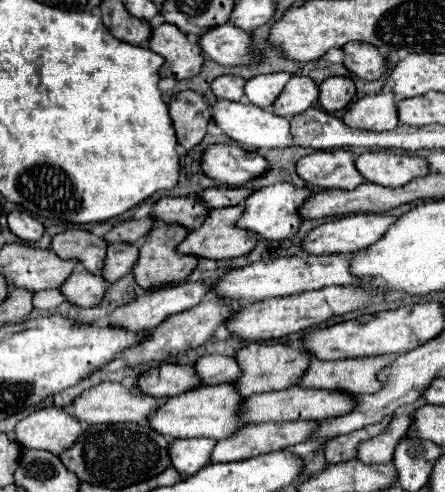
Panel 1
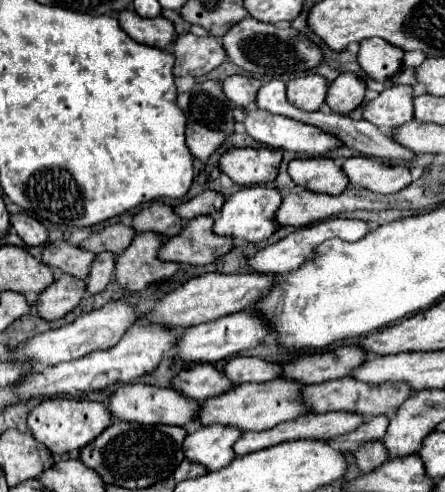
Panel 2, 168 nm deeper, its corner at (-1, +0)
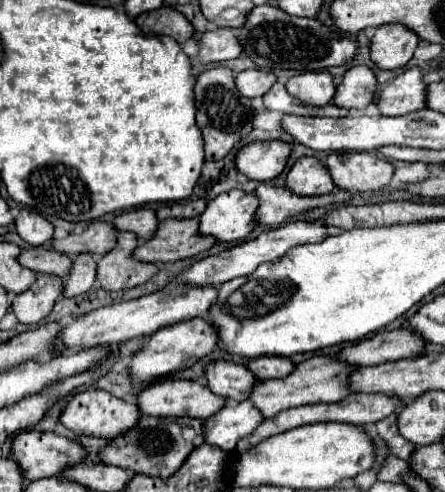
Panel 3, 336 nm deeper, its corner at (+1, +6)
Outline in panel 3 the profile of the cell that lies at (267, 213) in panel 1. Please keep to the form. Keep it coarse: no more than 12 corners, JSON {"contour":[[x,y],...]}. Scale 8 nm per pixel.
{"contour":[[230,190],[208,202],[200,234],[220,242],[254,230],[258,198]]}

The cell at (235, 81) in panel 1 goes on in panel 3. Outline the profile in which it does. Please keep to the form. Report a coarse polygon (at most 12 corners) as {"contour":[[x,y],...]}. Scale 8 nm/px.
{"contour":[[244,70],[236,88],[248,98],[264,96],[276,76],[268,70]]}

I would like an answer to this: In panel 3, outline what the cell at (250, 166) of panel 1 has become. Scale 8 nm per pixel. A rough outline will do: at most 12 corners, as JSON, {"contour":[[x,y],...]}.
{"contour":[[252,142],[236,154],[236,166],[250,180],[282,174],[292,144]]}

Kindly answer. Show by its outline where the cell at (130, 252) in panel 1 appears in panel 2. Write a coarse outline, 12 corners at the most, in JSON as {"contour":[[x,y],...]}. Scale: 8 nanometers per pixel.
{"contour":[[96,254],[88,276],[88,292],[102,292],[114,278],[116,256]]}

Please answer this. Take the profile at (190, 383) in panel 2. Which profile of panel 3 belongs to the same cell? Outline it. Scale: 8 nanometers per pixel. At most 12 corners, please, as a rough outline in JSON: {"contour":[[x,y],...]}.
{"contour":[[208,364],[214,394],[246,400],[258,378],[244,364]]}

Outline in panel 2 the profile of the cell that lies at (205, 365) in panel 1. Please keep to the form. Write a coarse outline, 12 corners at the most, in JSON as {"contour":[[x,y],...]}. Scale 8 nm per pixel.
{"contour":[[252,356],[226,360],[222,372],[232,384],[266,382],[280,368]]}

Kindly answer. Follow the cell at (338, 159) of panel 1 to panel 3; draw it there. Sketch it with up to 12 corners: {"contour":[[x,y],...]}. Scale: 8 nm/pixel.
{"contour":[[304,156],[286,174],[296,196],[334,190],[324,162]]}

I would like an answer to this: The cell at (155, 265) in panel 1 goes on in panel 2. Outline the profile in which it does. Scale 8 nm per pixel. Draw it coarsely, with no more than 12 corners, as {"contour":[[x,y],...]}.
{"contour":[[136,234],[116,260],[116,282],[140,292],[180,264],[158,258],[164,236]]}

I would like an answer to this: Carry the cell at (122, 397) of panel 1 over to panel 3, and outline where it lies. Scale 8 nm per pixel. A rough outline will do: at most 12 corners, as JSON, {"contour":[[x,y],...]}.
{"contour":[[194,380],[146,386],[148,416],[214,416],[226,398]]}

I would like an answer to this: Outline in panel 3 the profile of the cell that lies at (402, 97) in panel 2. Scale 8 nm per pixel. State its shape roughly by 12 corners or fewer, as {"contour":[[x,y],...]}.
{"contour":[[420,66],[400,72],[378,98],[384,116],[426,106]]}

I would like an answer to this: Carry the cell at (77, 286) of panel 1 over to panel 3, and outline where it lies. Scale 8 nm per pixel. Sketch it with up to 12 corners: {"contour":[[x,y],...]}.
{"contour":[[40,274],[10,310],[38,324],[62,294],[62,278]]}

